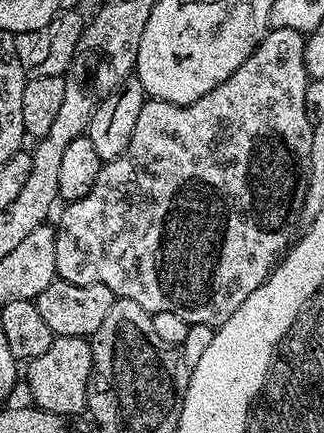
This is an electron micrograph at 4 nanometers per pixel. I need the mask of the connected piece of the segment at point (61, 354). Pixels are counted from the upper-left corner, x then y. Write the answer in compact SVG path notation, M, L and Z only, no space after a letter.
M55 336L45 355L37 355L37 359L26 362L25 385L27 381L27 389L31 392L30 404L57 415L80 416L87 409L87 395L91 392L94 371L93 351L88 338Z

